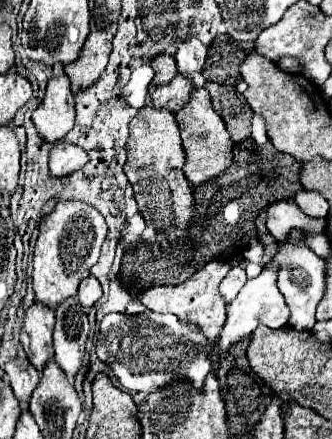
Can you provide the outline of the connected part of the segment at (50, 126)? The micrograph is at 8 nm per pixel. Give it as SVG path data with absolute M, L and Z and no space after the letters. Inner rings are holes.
M62 73L56 77L50 77L44 99L38 105L38 109L32 113L32 123L38 127L44 141L50 141L50 143L62 139L72 129L72 125L74 125L74 93L70 91L68 77L64 77Z

